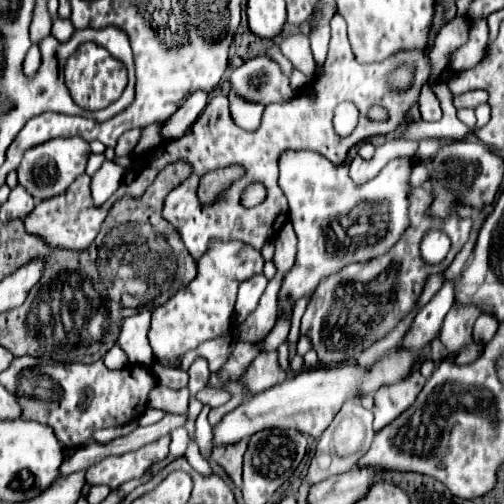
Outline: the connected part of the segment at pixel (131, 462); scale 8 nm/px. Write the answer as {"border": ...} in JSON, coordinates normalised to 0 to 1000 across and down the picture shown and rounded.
{"border":[[[323,865],[284,885],[280,893],[244,905],[216,905],[204,917],[181,925],[173,933],[173,956],[232,968],[256,952],[280,946],[300,921],[325,913],[333,901],[335,865]]]}

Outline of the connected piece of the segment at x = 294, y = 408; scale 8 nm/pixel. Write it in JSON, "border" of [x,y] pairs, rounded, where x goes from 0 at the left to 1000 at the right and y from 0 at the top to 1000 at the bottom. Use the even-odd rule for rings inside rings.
{"border":[[[784,690],[764,710],[756,710],[736,734],[720,734],[704,718],[657,726],[657,730],[649,726],[613,730],[577,754],[565,754],[550,766],[538,766],[498,786],[474,810],[450,817],[427,845],[419,845],[423,853],[419,877],[423,885],[470,881],[474,873],[494,869],[506,857],[530,849],[585,849],[593,857],[609,857],[629,877],[637,857],[653,845],[653,837],[673,817],[685,794],[708,790],[720,778],[744,778],[748,770],[756,770],[756,762],[772,762],[772,758],[788,758],[788,750],[804,750],[804,742],[812,742],[812,734],[827,726],[827,714],[831,702],[788,702]]]}

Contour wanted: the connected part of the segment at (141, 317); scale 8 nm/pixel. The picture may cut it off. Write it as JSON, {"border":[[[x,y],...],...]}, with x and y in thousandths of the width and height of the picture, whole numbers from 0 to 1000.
{"border":[[[280,615],[276,623],[248,631],[240,643],[240,663],[232,671],[232,683],[256,706],[260,722],[300,726],[308,714],[296,675],[292,675],[296,631],[300,631],[300,619]]]}

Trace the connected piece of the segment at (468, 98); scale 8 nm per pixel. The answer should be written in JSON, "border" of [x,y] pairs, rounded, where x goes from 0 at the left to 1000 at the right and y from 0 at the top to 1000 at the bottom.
{"border":[[[931,179],[923,187],[899,187],[899,210],[911,214],[946,214],[950,206],[962,206],[970,187],[962,179]]]}

